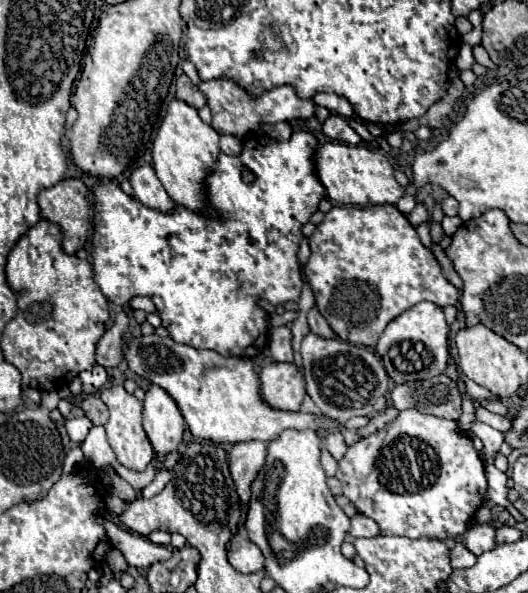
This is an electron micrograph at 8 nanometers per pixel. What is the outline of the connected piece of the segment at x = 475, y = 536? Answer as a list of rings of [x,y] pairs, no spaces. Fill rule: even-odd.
[[[473,524],[469,530],[459,538],[459,542],[473,552],[475,556],[481,556],[483,552],[495,548],[495,528],[493,524]]]

